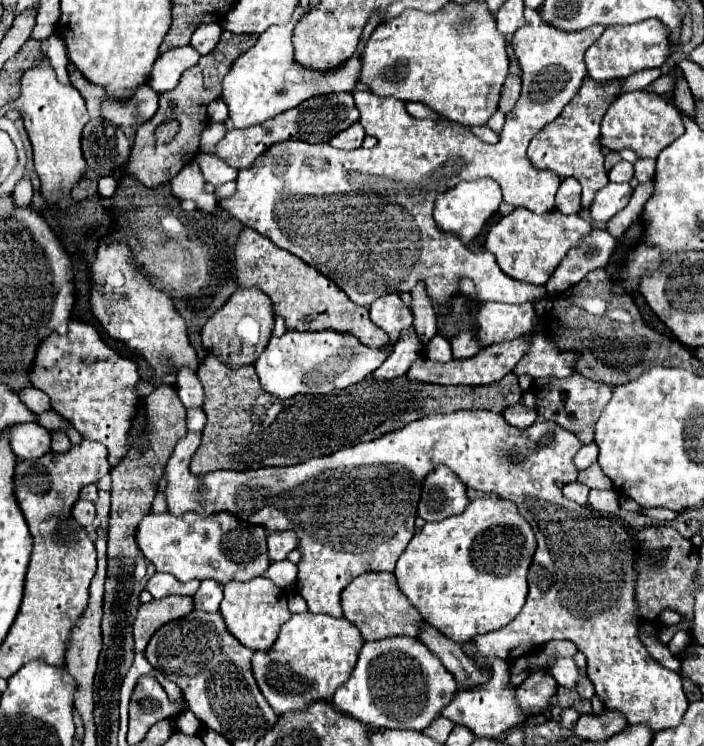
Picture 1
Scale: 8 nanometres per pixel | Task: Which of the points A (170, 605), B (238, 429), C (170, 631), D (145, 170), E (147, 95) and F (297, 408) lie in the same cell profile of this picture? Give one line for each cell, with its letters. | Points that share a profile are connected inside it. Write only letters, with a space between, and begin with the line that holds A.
A
B F
C
D
E

